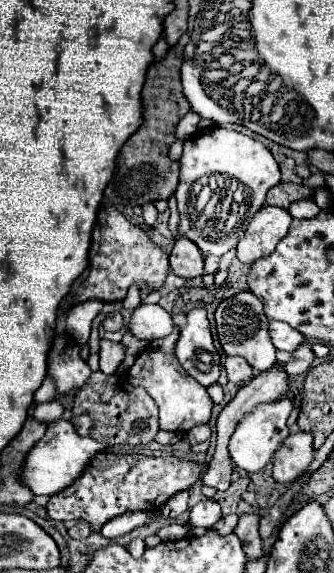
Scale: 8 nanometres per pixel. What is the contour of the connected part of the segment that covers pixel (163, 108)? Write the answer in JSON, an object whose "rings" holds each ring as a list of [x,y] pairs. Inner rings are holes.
{"rings":[[[189,34],[179,38],[175,46],[169,48],[167,56],[163,60],[157,60],[147,70],[147,80],[141,92],[143,98],[143,116],[145,122],[141,128],[123,144],[119,156],[117,156],[117,168],[113,174],[113,180],[105,188],[105,198],[109,198],[115,206],[117,204],[131,204],[131,206],[143,206],[147,202],[155,200],[169,200],[179,184],[179,170],[181,162],[169,158],[169,146],[177,140],[175,128],[179,120],[191,110],[189,100],[183,96],[181,88],[181,66],[185,62],[183,50],[189,42]]]}

